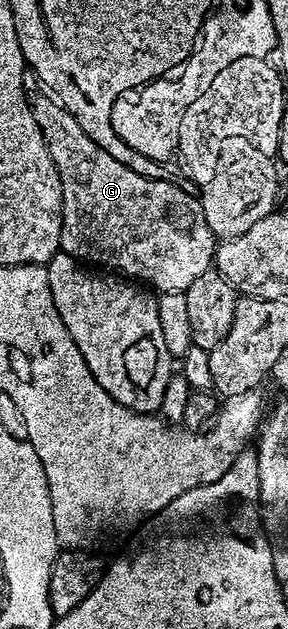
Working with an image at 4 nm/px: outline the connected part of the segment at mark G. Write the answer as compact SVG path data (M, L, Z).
M35 98L32 106L36 125L40 125L40 133L44 133L48 153L52 153L52 161L56 161L62 182L61 250L79 261L101 265L131 280L141 281L158 293L189 291L196 277L211 270L216 250L216 236L204 217L201 198L197 194L189 195L184 188L166 179L149 179L141 175L129 162L121 163L114 151L100 149L100 145L96 145L96 141L92 141L92 137L80 129L80 121L76 121L76 117L72 117L72 113L68 113L57 98L49 98Z

